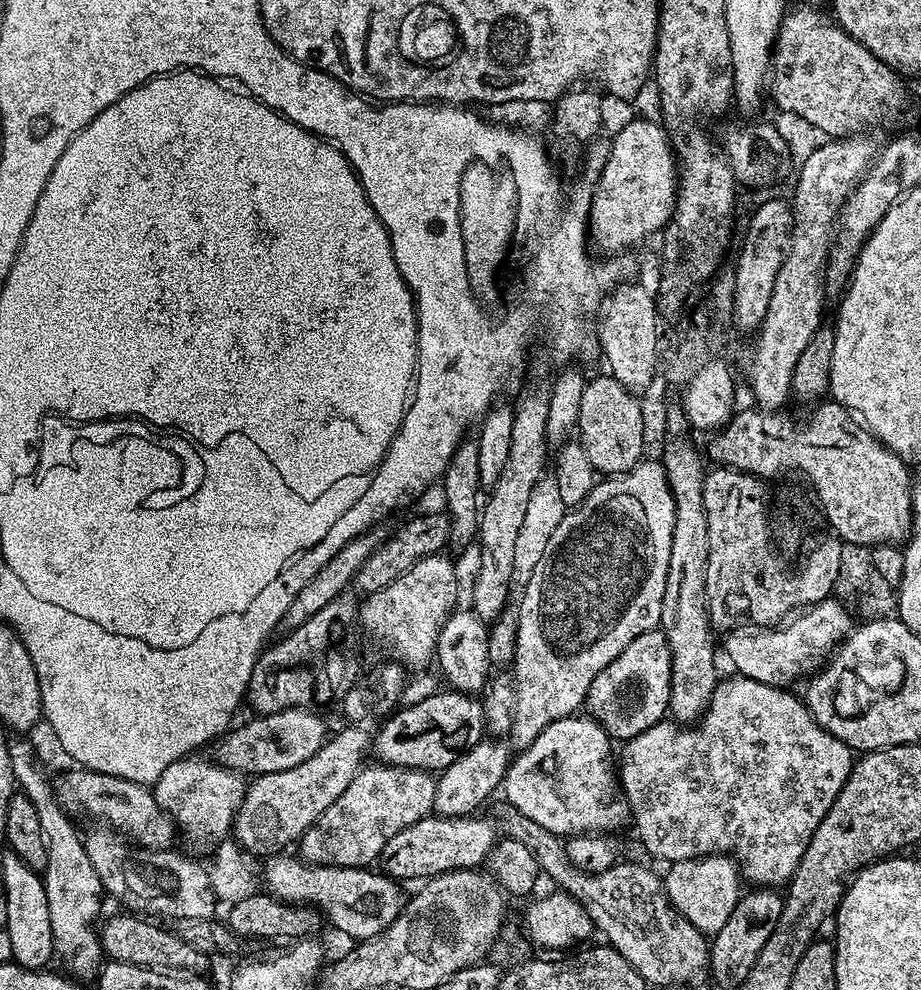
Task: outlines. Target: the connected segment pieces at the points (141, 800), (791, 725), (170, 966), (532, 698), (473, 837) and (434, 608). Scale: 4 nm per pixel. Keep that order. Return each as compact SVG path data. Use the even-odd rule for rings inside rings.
M77 767L76 772L68 772L60 781L55 781L56 799L69 814L81 812L92 820L101 820L101 825L127 838L133 845L153 848L162 852L173 847L178 840L178 825L158 806L153 789L143 784L135 784L110 774L89 772L87 768Z
M731 674L717 683L714 694L710 698L708 708L699 721L691 726L681 726L671 719L659 720L654 726L647 728L642 734L633 736L623 745L624 757L618 760L618 784L626 793L631 815L636 820L636 832L644 843L644 848L652 856L661 856L664 862L677 860L696 860L700 856L719 856L727 854L736 861L740 875L752 886L784 886L796 872L798 862L802 862L802 854L806 854L806 846L812 835L830 810L844 783L850 778L854 765L854 752L846 742L834 738L812 716L812 711L799 695L791 696L791 691L775 684L754 682L754 678L746 678L739 674Z
M123 914L112 916L108 921L103 921L100 933L100 947L103 955L109 961L117 960L123 964L133 964L143 968L153 968L156 972L169 974L204 974L208 968L209 953L194 950L182 938L178 938L175 931L169 927L159 928L159 923L145 918L140 914Z
M651 458L621 476L601 479L581 504L565 511L529 584L522 589L524 597L518 604L516 655L510 665L516 670L517 696L510 733L513 749L530 747L546 726L579 713L588 699L590 682L594 682L638 634L659 629L675 517L676 502L664 465L657 461L655 464Z
M429 814L406 826L406 830L398 830L398 834L394 834L394 838L384 844L378 860L384 863L383 875L391 876L397 882L424 882L439 876L441 872L454 872L462 868L479 869L496 847L497 839L496 825L487 815L446 817Z
M437 554L434 556L424 556L402 578L390 582L381 592L371 593L368 600L359 607L358 624L370 639L376 640L376 644L385 652L387 659L392 662L399 662L405 669L424 670L429 663L433 663L436 654L436 643L438 634L446 622L446 618L452 615L457 607L456 600L461 599L458 582L455 578L455 563L451 559L447 560L447 555Z

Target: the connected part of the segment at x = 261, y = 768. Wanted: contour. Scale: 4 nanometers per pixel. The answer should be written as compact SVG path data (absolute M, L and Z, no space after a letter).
M287 708L251 717L252 720L234 732L225 733L215 745L214 758L225 768L244 776L278 773L301 765L316 753L328 737L325 722L313 709Z

